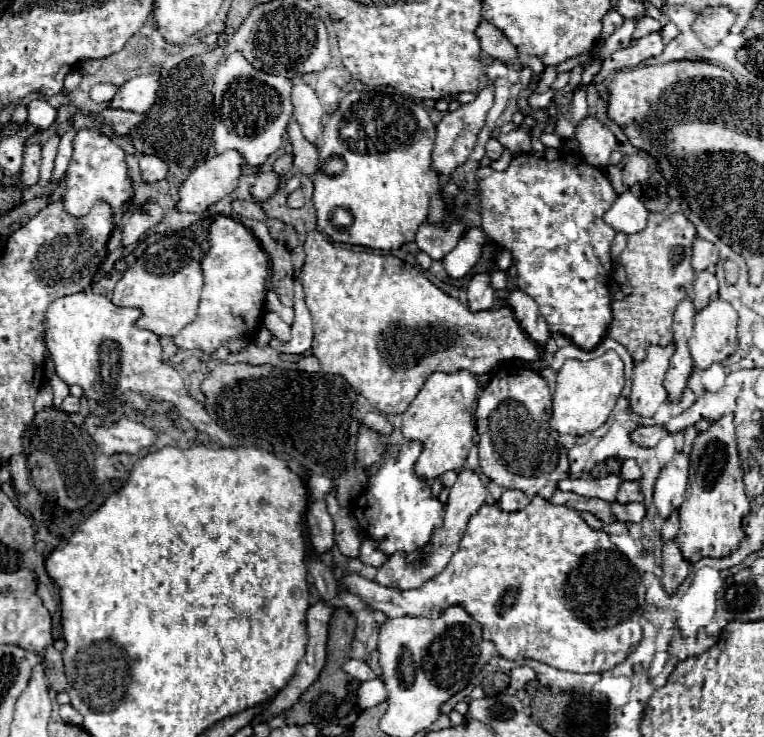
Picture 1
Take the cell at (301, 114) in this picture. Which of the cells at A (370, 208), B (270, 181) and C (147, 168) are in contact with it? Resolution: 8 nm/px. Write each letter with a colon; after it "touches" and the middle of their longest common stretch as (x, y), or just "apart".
A: touches (321, 131)
B: apart
C: apart

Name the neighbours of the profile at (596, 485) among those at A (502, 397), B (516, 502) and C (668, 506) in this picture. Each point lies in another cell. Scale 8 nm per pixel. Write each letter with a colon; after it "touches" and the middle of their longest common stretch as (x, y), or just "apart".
A: touches (560, 480)
B: apart
C: apart

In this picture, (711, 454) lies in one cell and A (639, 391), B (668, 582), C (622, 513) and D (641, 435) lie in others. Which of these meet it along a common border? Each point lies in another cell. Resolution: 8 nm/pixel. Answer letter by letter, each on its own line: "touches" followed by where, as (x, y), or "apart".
A: apart
B: touches (681, 553)
C: apart
D: apart

